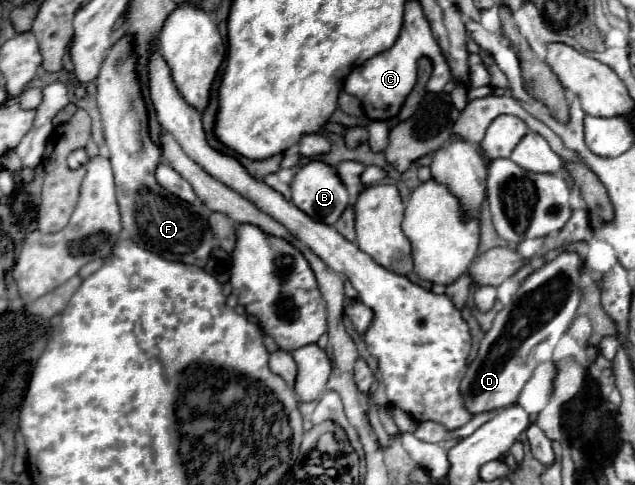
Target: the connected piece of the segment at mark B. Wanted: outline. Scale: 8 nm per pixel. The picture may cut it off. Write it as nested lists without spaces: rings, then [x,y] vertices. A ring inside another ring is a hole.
[[[311,160],[309,164],[299,168],[299,172],[295,174],[295,178],[291,182],[291,194],[293,194],[291,202],[297,208],[301,208],[309,216],[319,218],[321,222],[327,222],[327,224],[335,224],[349,204],[349,192],[345,188],[345,184],[341,182],[337,170],[323,160]]]

